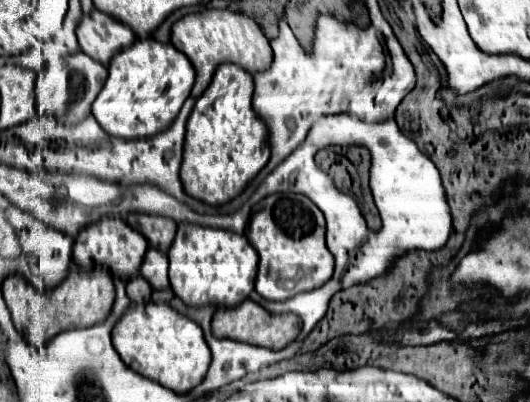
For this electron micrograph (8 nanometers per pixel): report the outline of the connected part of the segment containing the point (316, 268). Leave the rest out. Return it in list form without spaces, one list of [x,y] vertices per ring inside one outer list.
[[[271,194],[263,198],[253,206],[245,236],[259,254],[255,290],[265,300],[293,298],[323,286],[333,276],[333,254],[325,246],[325,218],[303,194]]]

